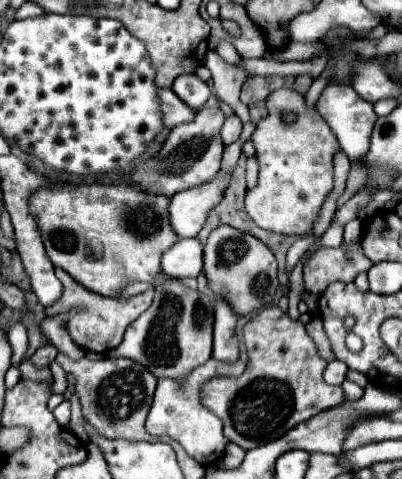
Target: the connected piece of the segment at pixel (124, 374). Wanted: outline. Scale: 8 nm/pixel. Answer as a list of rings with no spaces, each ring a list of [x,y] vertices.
[[[62,352],[58,354],[56,362],[76,378],[76,392],[80,396],[82,404],[82,416],[104,436],[110,440],[122,438],[128,442],[154,442],[146,430],[144,430],[144,420],[148,416],[150,404],[152,404],[152,394],[156,388],[156,378],[142,368],[142,364],[126,358],[118,360],[76,360],[72,362],[68,356]]]

